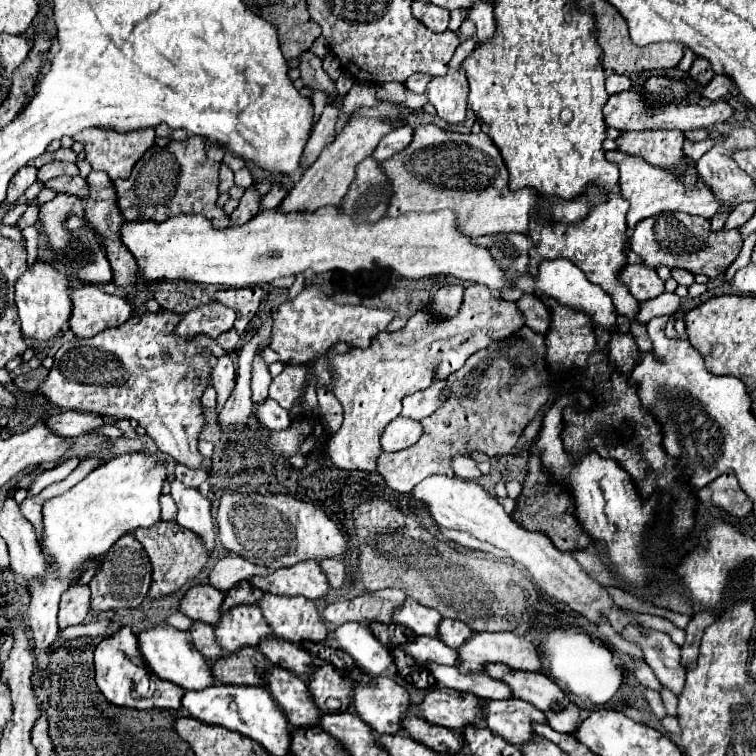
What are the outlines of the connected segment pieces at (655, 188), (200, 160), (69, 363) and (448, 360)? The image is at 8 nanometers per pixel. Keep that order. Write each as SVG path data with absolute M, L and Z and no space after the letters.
M607 151L605 153L607 161L617 163L621 177L619 177L619 189L621 189L621 197L629 201L629 217L627 217L627 233L631 233L635 229L635 225L651 215L663 213L663 211L683 211L689 215L701 215L711 219L717 211L719 211L719 201L711 195L711 189L699 181L693 189L685 189L679 183L679 175L675 175L673 171L659 171L657 167L651 167L645 159L641 157L633 157L621 151Z
M189 137L187 141L171 141L167 147L153 147L145 151L145 155L135 163L131 175L127 179L117 179L113 183L117 193L117 207L125 221L165 221L175 215L205 215L213 227L227 227L227 213L215 205L217 201L217 173L219 163L213 163L205 155L205 139Z
M159 311L157 315L155 313L143 313L143 317L131 317L127 323L115 327L115 329L107 329L95 337L89 337L89 339L73 339L69 343L65 343L61 347L61 351L57 353L57 361L53 363L53 367L49 369L47 377L41 381L39 385L39 391L57 407L61 409L75 409L75 411L85 411L85 413L97 413L97 415L107 415L107 417L115 417L115 419L135 419L137 423L141 423L141 427L145 427L147 435L157 443L159 451L171 455L173 459L189 465L189 467L201 467L205 463L205 457L197 451L197 439L199 439L199 433L203 431L205 427L205 413L203 413L203 405L201 405L201 395L205 391L207 385L211 385L211 375L207 375L207 361L211 351L207 349L199 349L193 345L193 337L173 337L173 329L175 325L179 323L179 315L171 315L169 311Z
M471 283L465 289L465 299L461 303L461 309L457 311L457 315L453 317L445 317L445 319L437 319L435 315L431 315L429 311L417 311L409 317L407 325L399 331L393 333L379 333L377 337L373 337L371 345L367 349L359 349L359 347L351 347L345 353L337 353L337 351L325 351L321 353L317 359L311 359L307 363L303 363L305 367L305 387L301 389L299 399L295 401L293 409L299 407L303 409L305 405L305 391L311 379L315 379L317 389L325 387L329 389L339 403L343 405L343 427L337 433L329 435L327 439L327 457L331 459L331 463L339 469L359 469L359 471L375 471L375 461L381 453L379 447L379 435L383 431L383 427L387 423L391 423L399 411L401 411L401 399L405 395L411 395L415 391L427 389L433 381L441 381L447 379L447 375L451 375L453 371L461 369L463 363L477 353L479 349L485 349L487 345L491 345L491 341L501 341L507 339L509 335L517 333L521 327L525 325L525 317L521 315L517 303L513 301L505 301L497 291L491 291L479 283Z

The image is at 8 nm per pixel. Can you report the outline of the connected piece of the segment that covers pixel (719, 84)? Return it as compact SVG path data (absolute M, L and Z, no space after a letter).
M715 75L715 77L711 79L711 83L705 87L703 97L711 99L711 101L717 101L717 99L725 97L725 95L729 93L731 87L733 87L731 77L727 77L727 75Z

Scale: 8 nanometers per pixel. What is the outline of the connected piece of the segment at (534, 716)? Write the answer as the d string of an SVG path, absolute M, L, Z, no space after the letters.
M515 697L501 699L501 701L483 699L481 711L487 727L495 735L501 735L505 741L513 745L519 745L531 739L533 735L531 721L545 723L545 715L537 707Z

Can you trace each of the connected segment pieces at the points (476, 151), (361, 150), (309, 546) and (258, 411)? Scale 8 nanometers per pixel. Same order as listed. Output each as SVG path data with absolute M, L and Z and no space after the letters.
M419 125L411 145L381 163L383 171L393 185L393 199L389 203L387 215L399 217L405 213L435 213L441 209L451 209L459 215L459 225L465 235L479 237L489 233L527 233L531 211L543 225L581 223L591 207L597 207L607 199L607 191L595 183L589 183L585 191L575 199L547 197L533 187L523 187L519 191L509 189L507 165L499 153L499 147L485 133L453 133L443 131L437 125Z
M379 99L379 103L375 107L355 109L353 115L349 117L349 121L345 123L343 131L337 133L335 141L323 149L323 153L311 167L305 169L305 173L293 185L289 195L281 201L277 211L281 211L281 213L287 213L287 211L313 213L317 207L323 207L323 205L339 205L341 199L345 197L351 181L355 179L357 163L363 161L365 157L373 155L379 141L395 129L395 123L407 121L407 117L415 115L415 113L417 113L415 109L409 109L403 103L391 103L385 99Z
M225 491L217 509L217 537L225 549L269 569L291 567L303 559L341 557L345 539L337 525L313 503L291 495L261 495L253 491Z
M267 397L263 403L253 403L253 411L257 415L257 419L261 421L263 427L267 429L285 429L291 423L289 411L285 411L283 407L279 407L279 403L275 403L275 399Z

